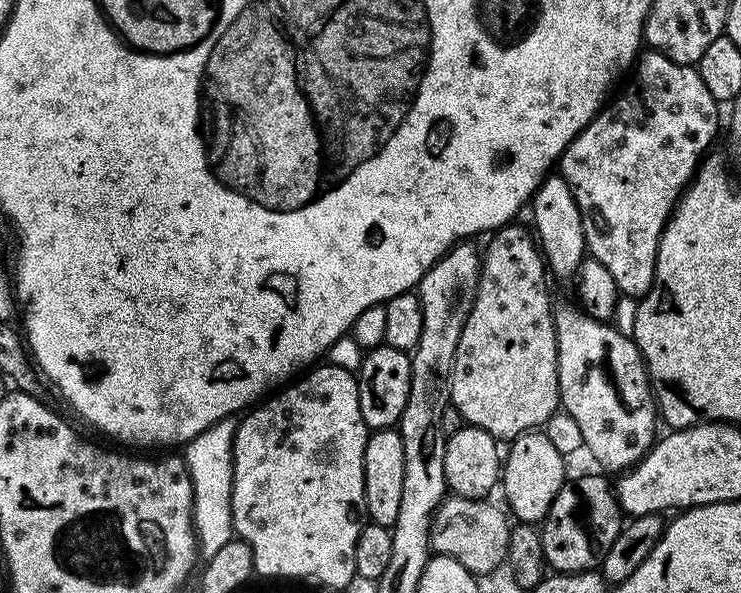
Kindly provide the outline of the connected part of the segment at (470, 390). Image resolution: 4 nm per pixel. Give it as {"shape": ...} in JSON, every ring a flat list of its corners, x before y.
{"shape":[[512,227,499,229,491,237,488,252,486,248,483,253,476,301,460,335,450,381,452,404,460,411,464,419,461,421,486,430,500,442,511,442,525,432,539,429,544,426,540,424,546,423,556,408,558,412,561,407,556,327,552,324,554,304,548,301,548,288,544,285,546,260,537,241,528,237,526,229]]}

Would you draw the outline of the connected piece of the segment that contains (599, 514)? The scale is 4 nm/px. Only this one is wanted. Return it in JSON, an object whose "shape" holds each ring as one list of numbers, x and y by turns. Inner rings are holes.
{"shape":[[596,474,569,477,560,487,540,528,545,563,553,571,564,573,599,569,624,527,622,519,624,514,610,482]]}

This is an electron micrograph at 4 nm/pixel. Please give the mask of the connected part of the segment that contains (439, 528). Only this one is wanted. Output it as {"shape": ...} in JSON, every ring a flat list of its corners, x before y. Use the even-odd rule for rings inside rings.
{"shape":[[449,495,433,513,429,545,437,555,454,558,475,576,494,571,507,559,511,523,507,513,490,500]]}

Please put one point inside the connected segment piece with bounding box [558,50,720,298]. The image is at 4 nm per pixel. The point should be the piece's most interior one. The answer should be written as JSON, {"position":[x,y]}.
{"position":[628,168]}

